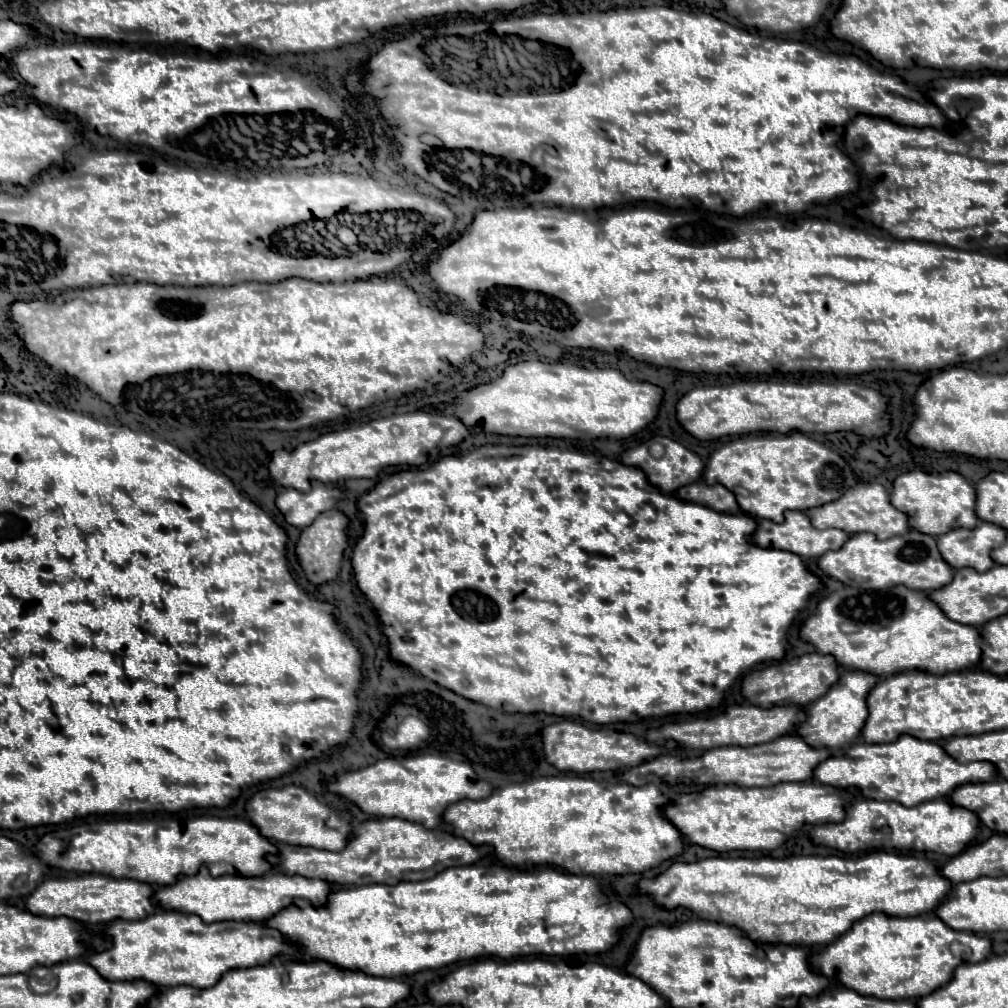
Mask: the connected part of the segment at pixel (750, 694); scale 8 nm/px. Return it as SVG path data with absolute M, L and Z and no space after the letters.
M812 652L812 654L788 658L772 666L766 666L762 670L750 672L742 682L742 694L748 702L762 708L784 706L784 704L808 706L814 700L822 698L830 690L830 686L838 682L838 678L840 678L840 664L836 662L836 658L830 654Z

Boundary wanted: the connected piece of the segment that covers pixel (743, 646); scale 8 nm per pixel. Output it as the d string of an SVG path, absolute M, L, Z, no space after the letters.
M486 444L474 448L472 452L465 452L460 456L444 456L436 464L424 468L424 470L406 470L392 474L390 478L382 480L372 488L366 496L360 498L358 504L360 512L366 518L366 530L362 538L358 540L358 546L354 548L352 554L352 568L354 576L358 582L358 588L362 594L374 604L378 610L382 630L390 640L390 654L394 660L404 662L406 666L414 668L422 676L430 678L432 682L468 698L480 704L486 704L494 710L502 712L522 712L522 714L534 714L534 712L546 712L554 716L580 716L586 722L592 724L610 724L610 722L636 722L640 718L660 718L660 716L670 716L670 714L696 714L704 712L710 708L716 708L722 700L726 690L734 684L734 680L748 668L752 668L758 662L766 660L782 660L786 650L790 648L788 644L788 630L794 622L794 618L802 612L802 608L808 604L810 596L822 588L822 582L818 576L814 576L802 558L798 554L786 552L786 550L766 550L760 548L758 544L752 542L752 534L756 530L756 520L748 514L726 514L726 512L716 512L710 510L708 506L698 506L694 502L682 502L680 498L672 494L662 494L656 486L652 486L646 480L646 474L634 466L624 466L622 462L610 460L610 458L600 458L594 454L582 454L582 452L570 452L570 450L558 450L558 448L546 448L546 446L526 445L526 446L507 446L502 444Z

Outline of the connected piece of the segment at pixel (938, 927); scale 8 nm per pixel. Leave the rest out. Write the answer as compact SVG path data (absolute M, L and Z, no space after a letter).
M870 914L858 920L846 934L836 938L822 952L812 956L812 966L820 974L836 978L846 988L858 990L860 994L870 994L882 1000L918 1000L946 986L964 956L968 956L968 962L974 964L986 960L990 954L990 938L954 930L934 914L914 918Z

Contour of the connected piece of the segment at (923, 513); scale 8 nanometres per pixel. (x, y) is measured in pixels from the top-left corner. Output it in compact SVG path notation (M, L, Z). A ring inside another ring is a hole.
M906 472L894 480L892 490L892 506L906 512L910 518L910 526L918 532L930 536L942 536L954 528L974 528L978 526L978 516L974 512L976 506L976 490L974 486L958 472Z

